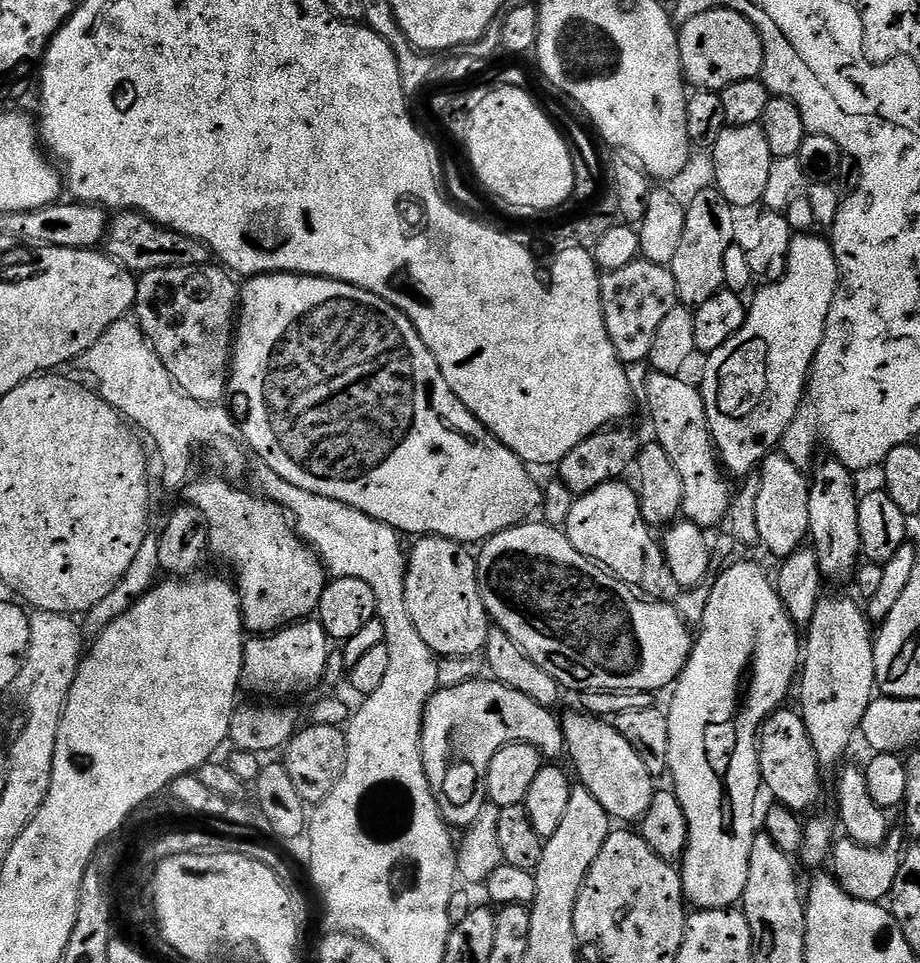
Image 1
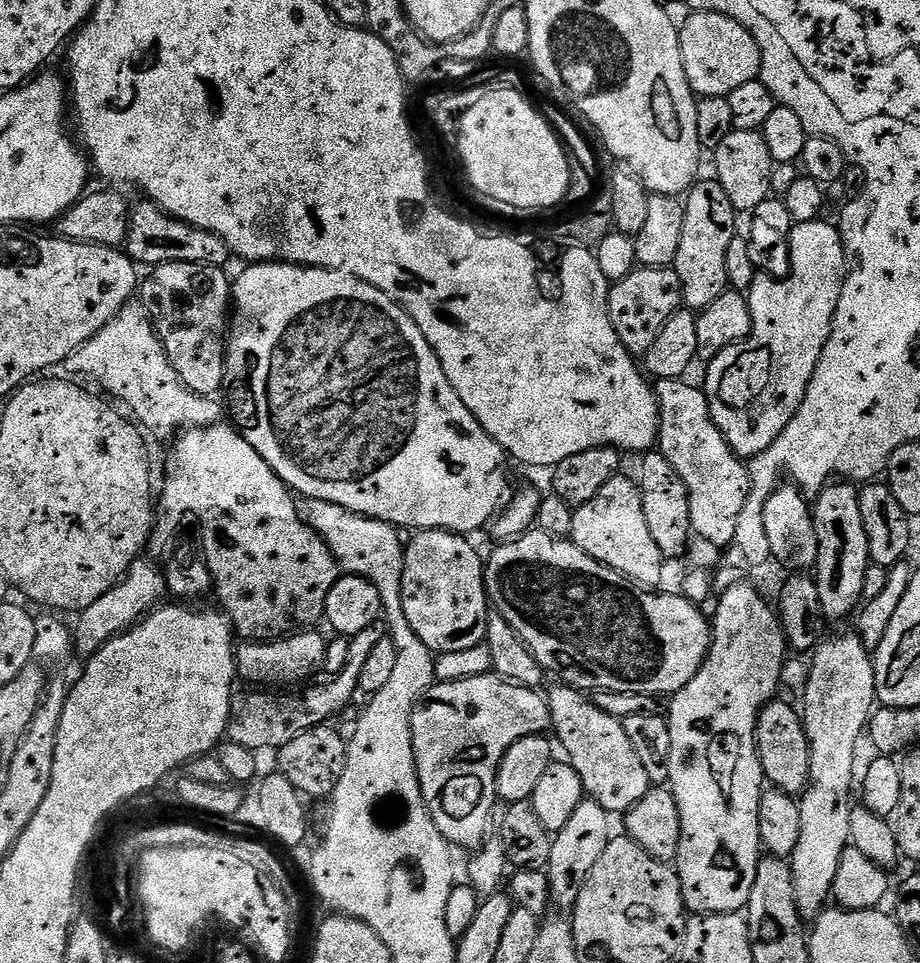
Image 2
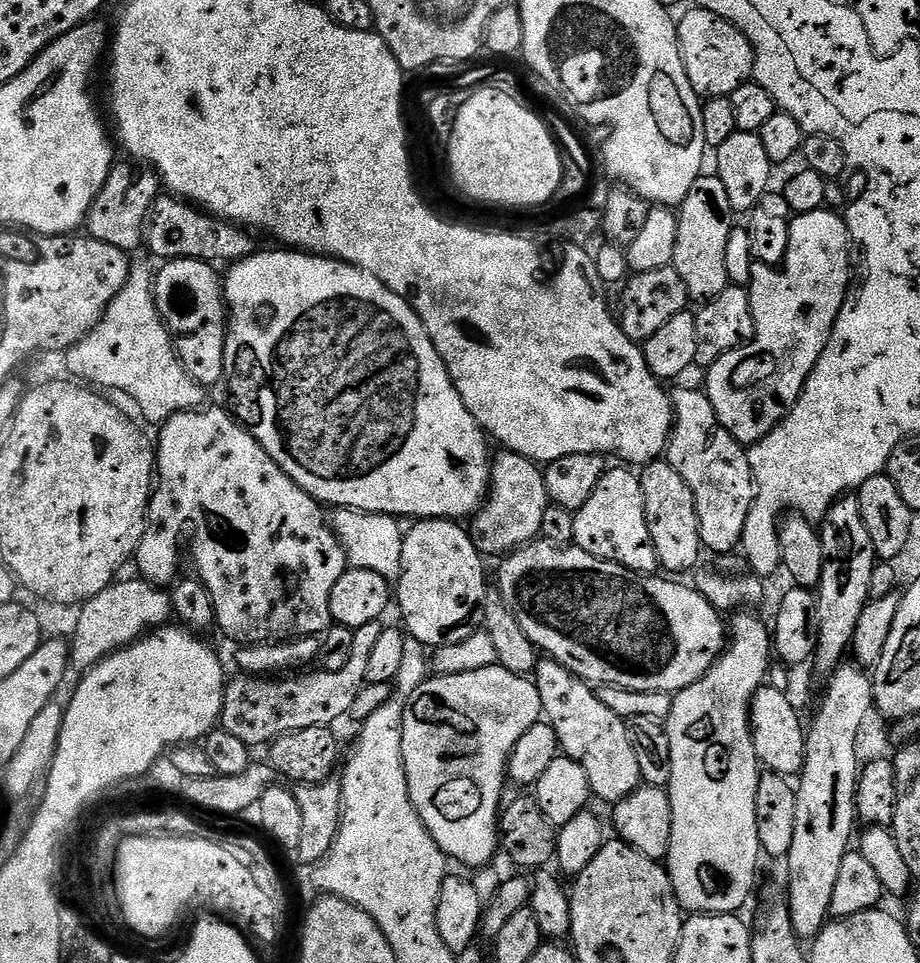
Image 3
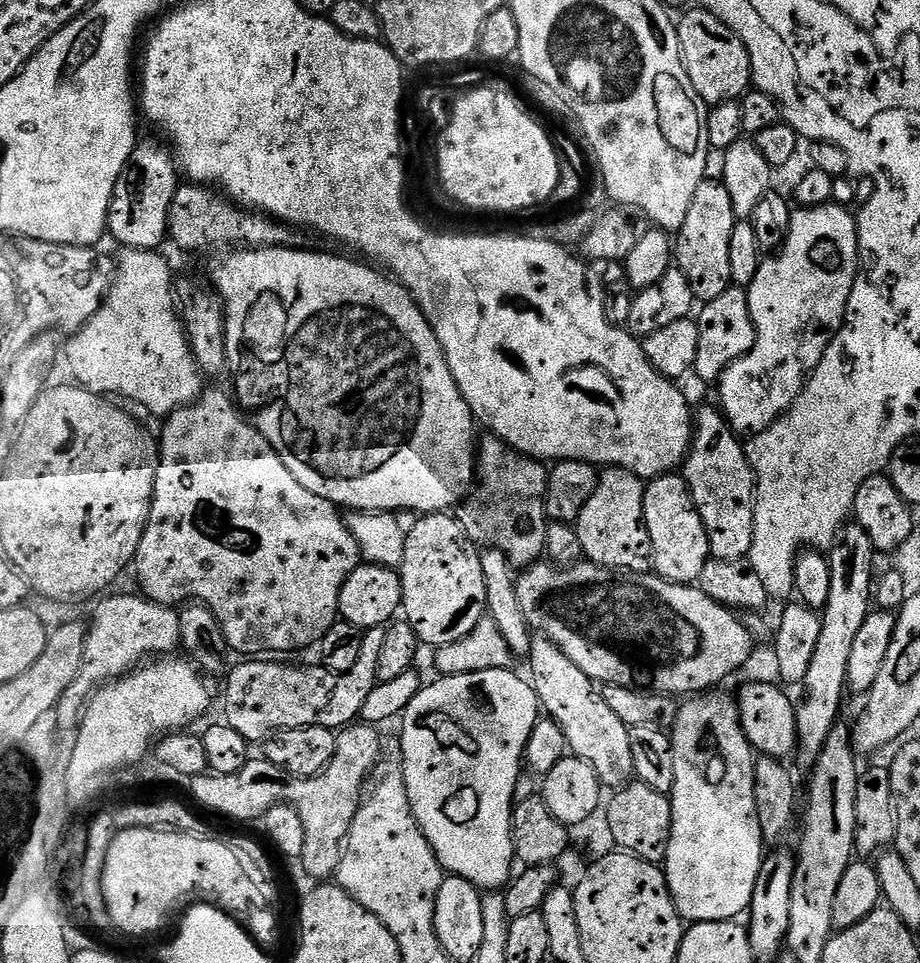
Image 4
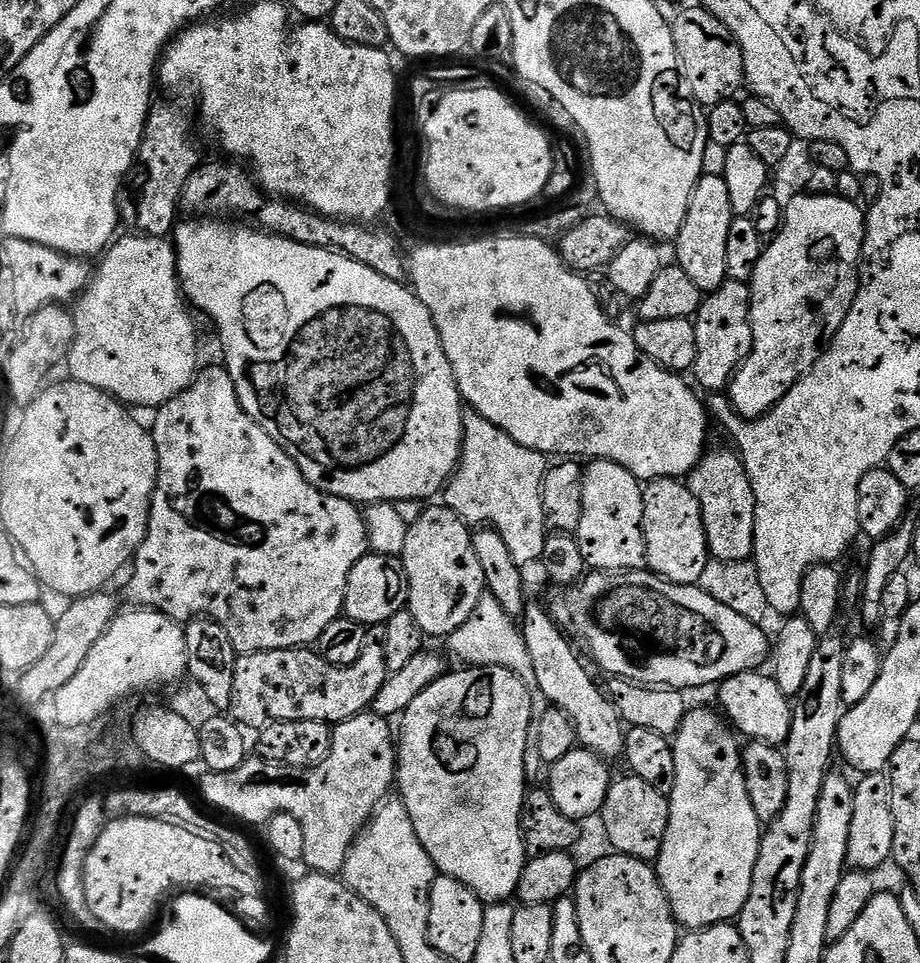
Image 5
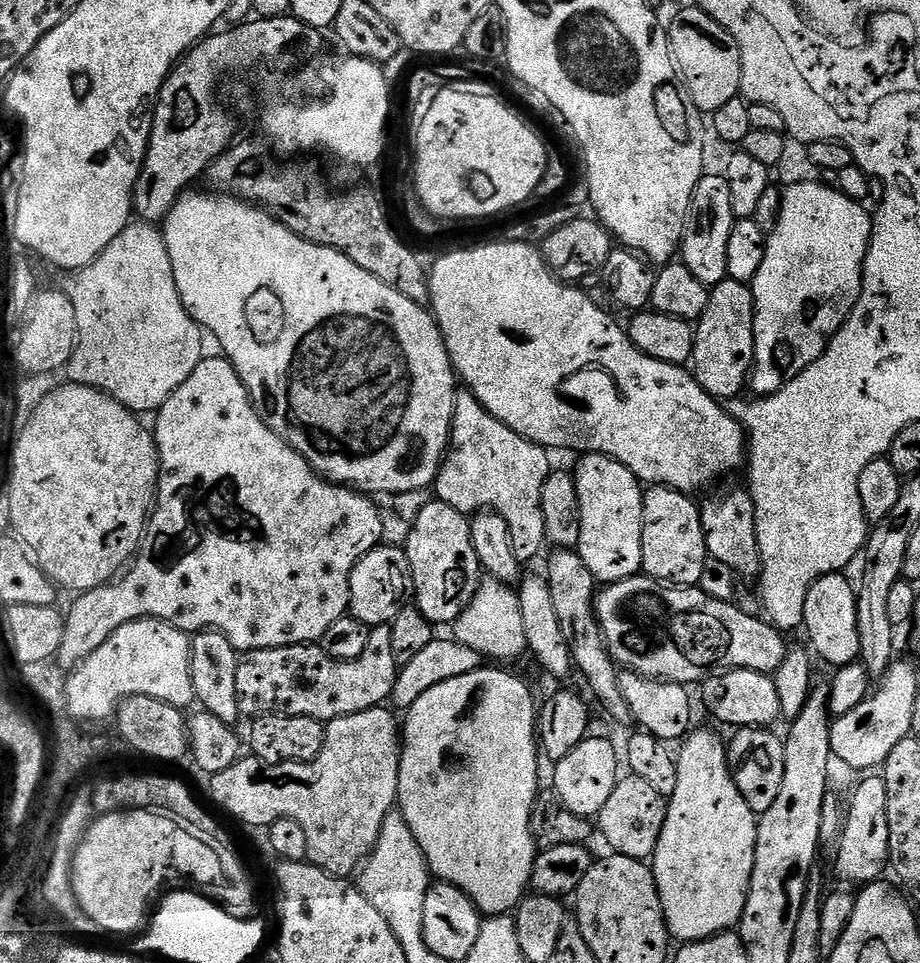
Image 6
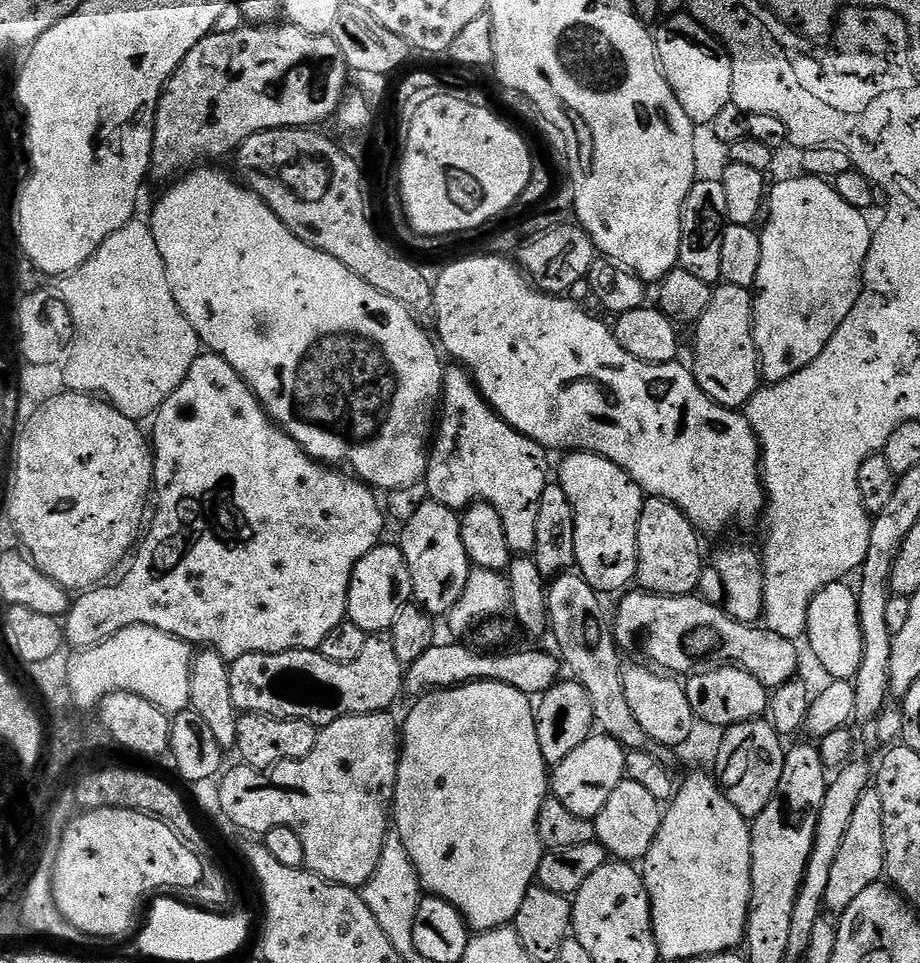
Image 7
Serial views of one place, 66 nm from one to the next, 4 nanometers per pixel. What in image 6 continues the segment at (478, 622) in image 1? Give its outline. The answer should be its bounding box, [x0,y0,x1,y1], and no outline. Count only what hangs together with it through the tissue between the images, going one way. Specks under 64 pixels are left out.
[406,498,482,626]

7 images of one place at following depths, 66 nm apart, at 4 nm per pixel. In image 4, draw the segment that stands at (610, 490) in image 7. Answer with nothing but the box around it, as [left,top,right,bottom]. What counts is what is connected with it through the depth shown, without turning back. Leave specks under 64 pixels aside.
[574,467,653,572]

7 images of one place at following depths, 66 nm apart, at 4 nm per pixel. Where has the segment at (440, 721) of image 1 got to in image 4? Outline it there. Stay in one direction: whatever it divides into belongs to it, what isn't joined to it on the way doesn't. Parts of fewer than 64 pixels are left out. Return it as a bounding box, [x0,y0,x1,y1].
[400,668,542,892]

